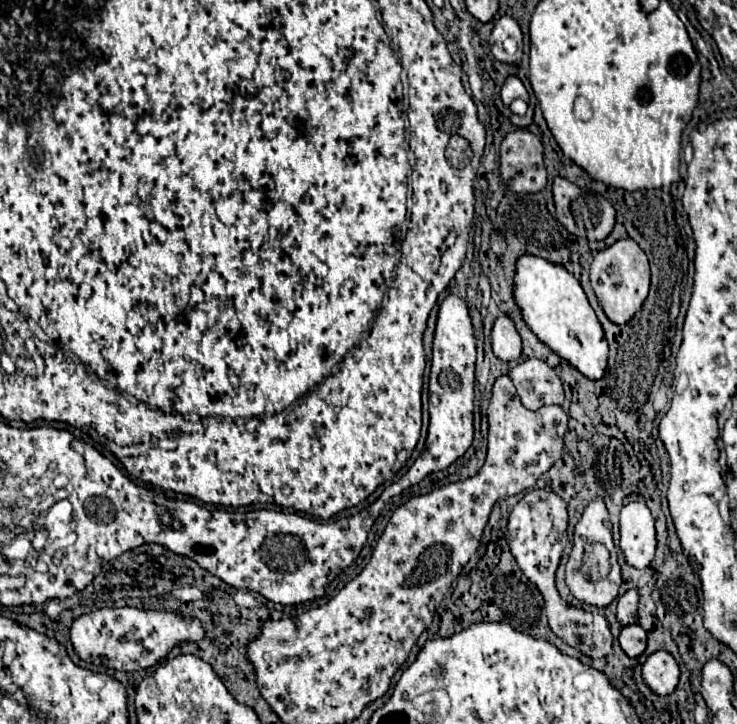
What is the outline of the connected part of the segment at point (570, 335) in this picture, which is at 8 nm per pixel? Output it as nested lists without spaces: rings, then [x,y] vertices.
[[[521,255],[515,261],[513,297],[521,309],[527,327],[553,349],[561,359],[573,365],[587,379],[601,379],[607,367],[607,341],[603,327],[587,301],[581,283],[559,263],[547,261],[537,255]]]

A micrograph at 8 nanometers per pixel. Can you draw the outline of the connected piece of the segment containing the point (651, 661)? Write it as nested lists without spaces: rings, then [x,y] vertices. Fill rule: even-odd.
[[[657,651],[643,663],[643,679],[653,693],[669,695],[677,687],[679,665],[671,653]]]

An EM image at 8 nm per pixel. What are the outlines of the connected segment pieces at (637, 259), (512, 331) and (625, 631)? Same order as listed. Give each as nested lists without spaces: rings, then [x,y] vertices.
[[[621,239],[599,251],[591,263],[591,285],[599,305],[613,323],[627,323],[643,305],[649,293],[649,261],[633,239]]]
[[[501,315],[495,321],[495,327],[491,331],[491,343],[495,357],[499,357],[501,361],[513,361],[521,357],[521,337],[509,315]]]
[[[637,623],[627,625],[627,627],[621,629],[619,645],[629,657],[639,657],[647,647],[647,633]]]

